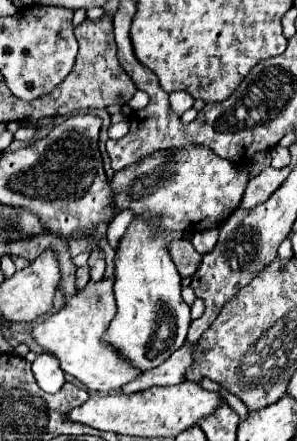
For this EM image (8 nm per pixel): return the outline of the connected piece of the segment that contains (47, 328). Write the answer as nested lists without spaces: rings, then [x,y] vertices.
[[[113,279],[103,281],[89,281],[83,289],[77,289],[75,295],[51,317],[41,321],[31,329],[33,341],[49,355],[53,355],[59,361],[59,367],[63,373],[75,377],[81,381],[89,391],[99,393],[111,393],[121,389],[127,381],[133,381],[141,373],[129,365],[123,357],[119,357],[115,351],[101,343],[101,337],[105,329],[109,327],[111,319],[115,317],[115,297],[113,297]]]

